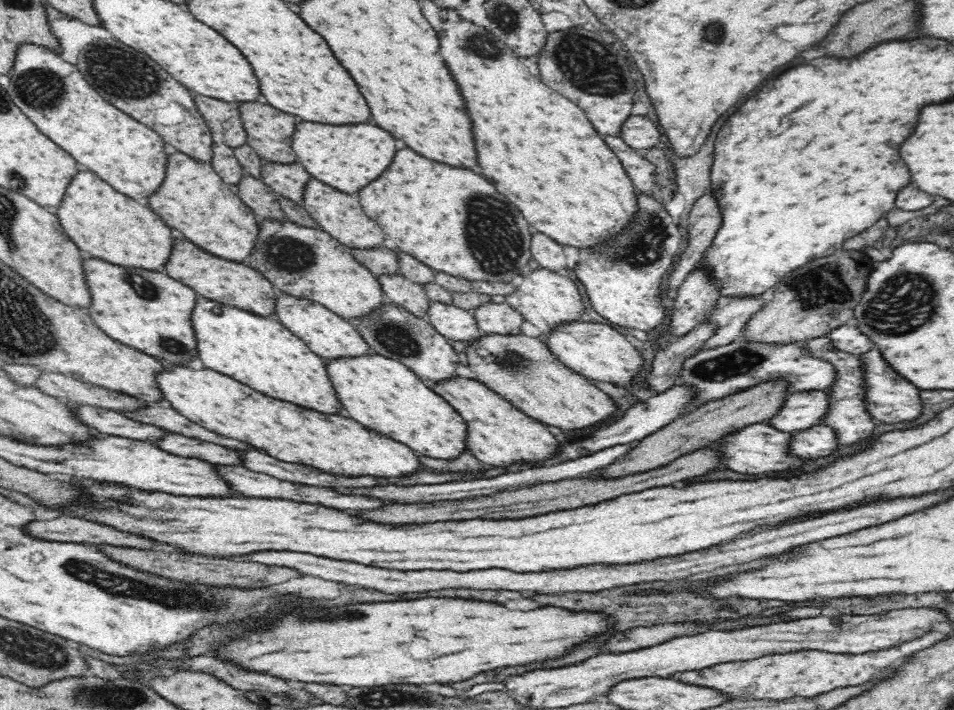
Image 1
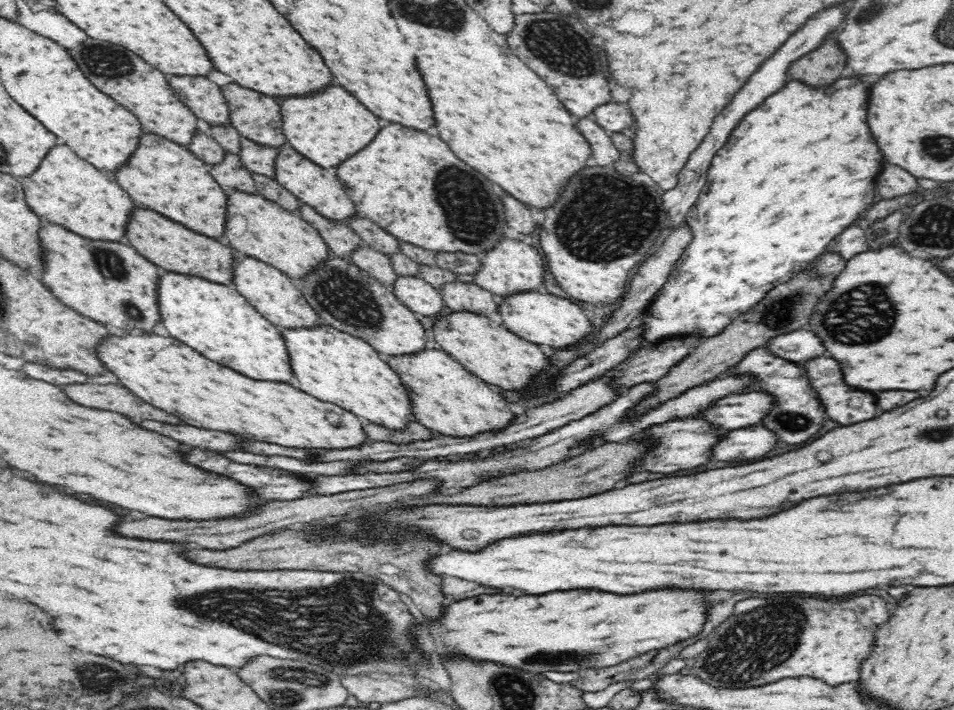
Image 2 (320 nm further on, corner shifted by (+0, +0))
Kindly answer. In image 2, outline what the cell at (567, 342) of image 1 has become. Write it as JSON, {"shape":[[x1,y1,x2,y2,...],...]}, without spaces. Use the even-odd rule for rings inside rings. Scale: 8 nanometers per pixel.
{"shape":[[536,290,501,296,501,301,496,303,496,311,502,319,501,325,510,332,514,332,528,342,561,349,577,348,578,344,586,340,588,334,592,332,590,320,583,309,584,307,577,304,577,301]]}

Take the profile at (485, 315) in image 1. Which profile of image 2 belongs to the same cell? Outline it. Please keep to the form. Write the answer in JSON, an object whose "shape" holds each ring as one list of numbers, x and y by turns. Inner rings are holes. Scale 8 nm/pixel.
{"shape":[[446,282,440,288,444,305,451,310,465,310,474,314,488,316,496,312,496,302,490,291,480,288,473,282]]}

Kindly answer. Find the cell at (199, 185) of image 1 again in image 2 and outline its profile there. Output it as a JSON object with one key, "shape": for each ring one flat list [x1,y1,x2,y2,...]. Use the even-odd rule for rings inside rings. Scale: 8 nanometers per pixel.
{"shape":[[142,132,134,152,113,172,135,206,155,210,194,232,217,239,224,235,226,194,208,168,210,165,195,157,185,145,152,132]]}

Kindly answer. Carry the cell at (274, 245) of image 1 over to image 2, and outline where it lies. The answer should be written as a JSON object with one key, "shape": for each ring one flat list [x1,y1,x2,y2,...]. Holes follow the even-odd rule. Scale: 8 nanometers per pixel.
{"shape":[[234,188,226,189,226,224,224,235,228,238,230,248,239,253,257,258,284,274,295,282,316,268,330,254,327,244,309,222,306,222,295,212,282,208,257,192,250,194]]}

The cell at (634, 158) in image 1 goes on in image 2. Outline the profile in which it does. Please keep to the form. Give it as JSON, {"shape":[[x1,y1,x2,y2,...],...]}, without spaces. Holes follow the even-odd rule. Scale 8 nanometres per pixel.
{"shape":[[590,117,578,118,574,126,590,145,590,159,587,164,606,167,618,161,618,149,614,147,608,132,596,121]]}

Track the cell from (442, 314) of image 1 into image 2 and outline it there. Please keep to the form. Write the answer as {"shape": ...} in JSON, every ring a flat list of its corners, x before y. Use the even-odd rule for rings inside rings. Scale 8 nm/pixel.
{"shape":[[397,276,392,291,417,315,434,316,444,308,440,291,426,282,421,276]]}

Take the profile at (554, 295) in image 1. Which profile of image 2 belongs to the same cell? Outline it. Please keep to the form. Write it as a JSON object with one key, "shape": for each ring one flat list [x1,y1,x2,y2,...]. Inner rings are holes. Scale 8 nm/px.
{"shape":[[502,236,494,248,486,250,480,258,480,268,472,274,472,282,500,296,508,296,514,292,526,292,526,290,538,290,538,286,544,282,544,260,533,246,528,246,515,238]]}

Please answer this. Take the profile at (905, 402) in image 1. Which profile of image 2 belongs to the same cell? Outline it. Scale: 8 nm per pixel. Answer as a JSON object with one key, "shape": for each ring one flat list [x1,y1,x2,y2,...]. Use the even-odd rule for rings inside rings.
{"shape":[[820,356,820,358,804,362,802,366,806,368,810,386,814,386,818,398,822,400,822,404,826,408,826,414,830,416,830,420,848,426,848,424,856,424,856,422,862,422,862,420,876,418,876,412,880,412,878,406,876,406,876,398,874,398,872,392,854,390,854,388,850,388,850,386,844,384,844,378,842,378,842,372,840,372,840,366,838,366,836,360]]}

